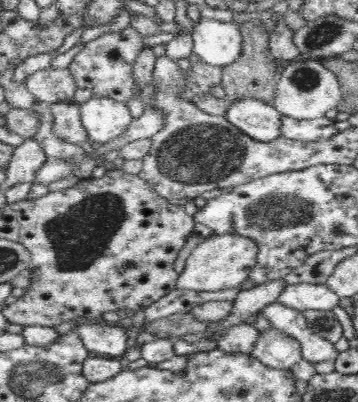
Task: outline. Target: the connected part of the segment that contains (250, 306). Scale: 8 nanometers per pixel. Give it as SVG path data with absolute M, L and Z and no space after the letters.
M286 279L273 280L263 285L241 291L234 303L230 315L216 323L212 333L204 337L209 343L215 343L218 348L218 341L231 328L238 324L253 323L263 307L276 302L278 296L288 287Z

